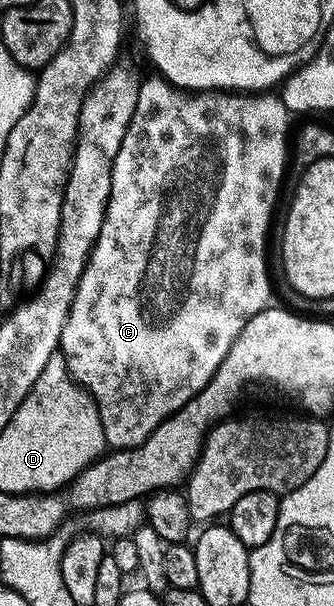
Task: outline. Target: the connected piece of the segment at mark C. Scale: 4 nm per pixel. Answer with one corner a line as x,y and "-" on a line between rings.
159,75
141,80
138,91
138,107
134,107
134,119
126,127
126,139
118,147
118,159
114,159
110,199
102,223
102,231
88,254
88,262
82,271
82,279
76,285
68,318
62,327
59,352
66,359
68,370
77,385
84,386
96,401
98,415
102,419
105,446
117,449
136,449
170,415
174,415
190,398
198,395
212,382
222,359
230,351
234,339
262,310
269,308
268,296
273,296
269,281
266,242
269,226
277,208
276,196
280,193
280,180
284,177
284,164
290,161
290,114
279,96
268,91
189,91
179,89
171,81

